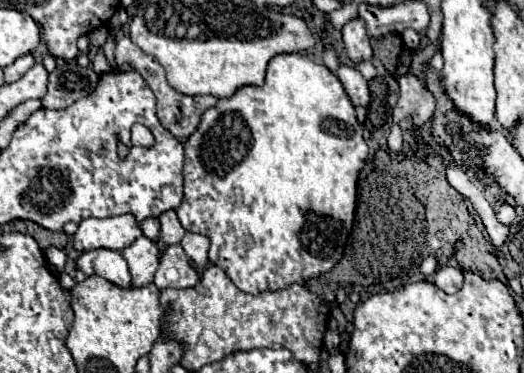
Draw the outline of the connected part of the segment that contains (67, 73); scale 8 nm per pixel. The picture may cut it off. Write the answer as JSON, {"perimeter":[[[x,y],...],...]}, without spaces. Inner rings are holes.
{"perimeter":[[[76,59],[60,63],[52,71],[52,81],[48,83],[46,95],[40,99],[44,109],[64,109],[74,101],[86,97],[98,85],[98,75],[92,67],[80,67]]]}

